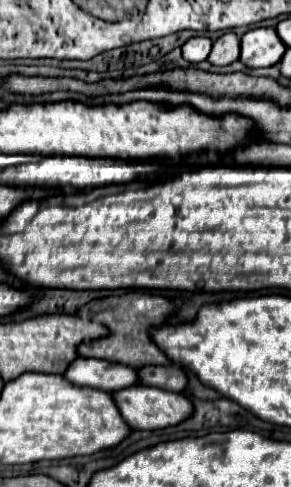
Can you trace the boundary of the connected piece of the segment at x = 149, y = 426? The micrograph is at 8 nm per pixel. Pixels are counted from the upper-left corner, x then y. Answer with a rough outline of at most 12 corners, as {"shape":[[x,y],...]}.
{"shape":[[136,384],[114,392],[134,430],[176,426],[194,412],[184,394]]}

